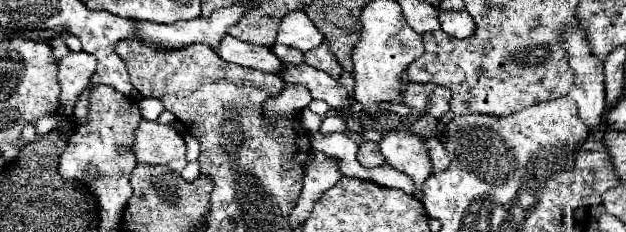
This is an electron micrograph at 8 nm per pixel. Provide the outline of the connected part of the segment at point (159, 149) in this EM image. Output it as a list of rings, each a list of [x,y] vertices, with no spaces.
[[[143,119],[135,135],[135,155],[139,163],[167,165],[175,171],[187,165],[185,141],[169,125]]]

